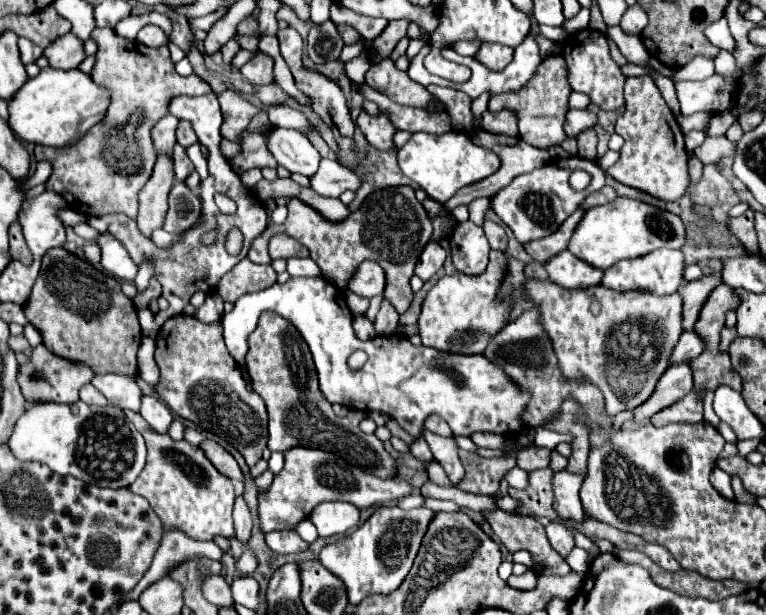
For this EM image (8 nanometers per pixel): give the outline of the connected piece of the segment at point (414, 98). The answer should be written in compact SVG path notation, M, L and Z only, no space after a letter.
M389 58L375 62L369 68L365 82L371 88L379 90L381 94L389 96L393 102L403 104L403 106L427 108L427 104L439 104L439 100L435 100L435 96L431 96L425 86L413 82L407 76L407 72L399 72Z

